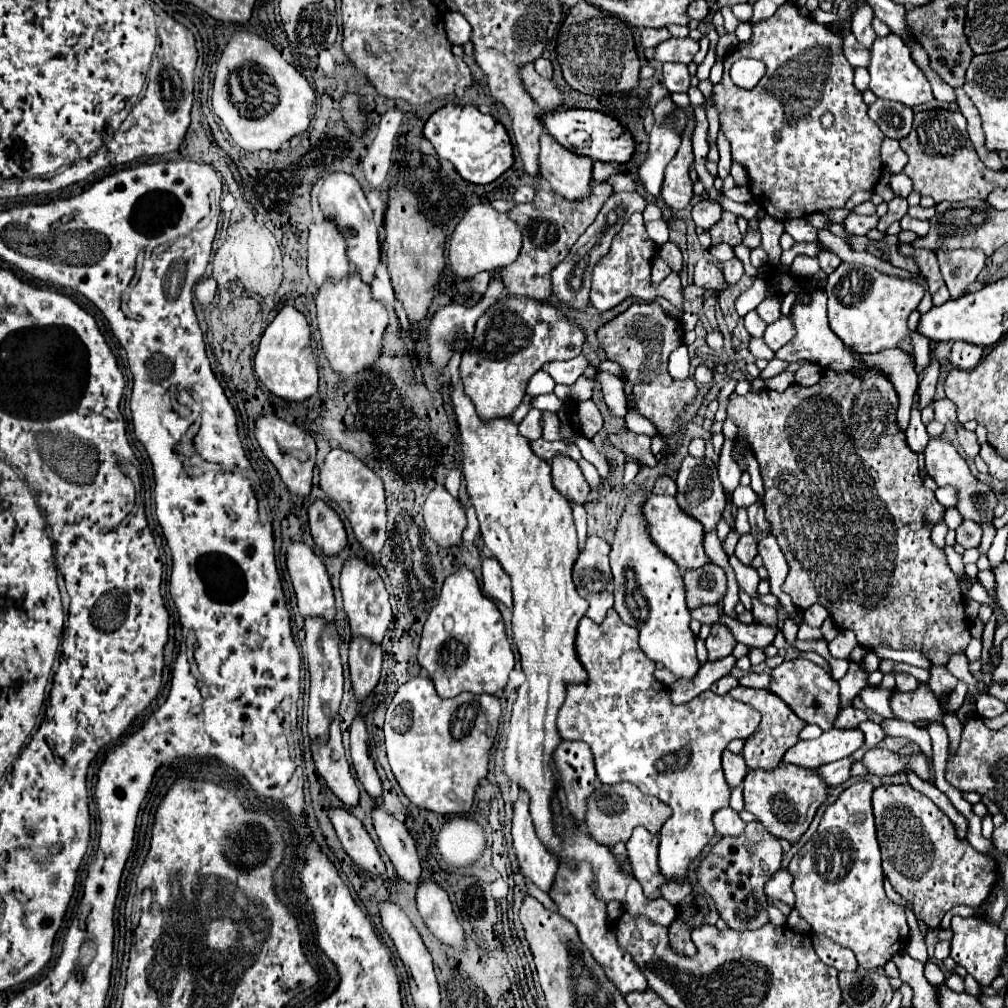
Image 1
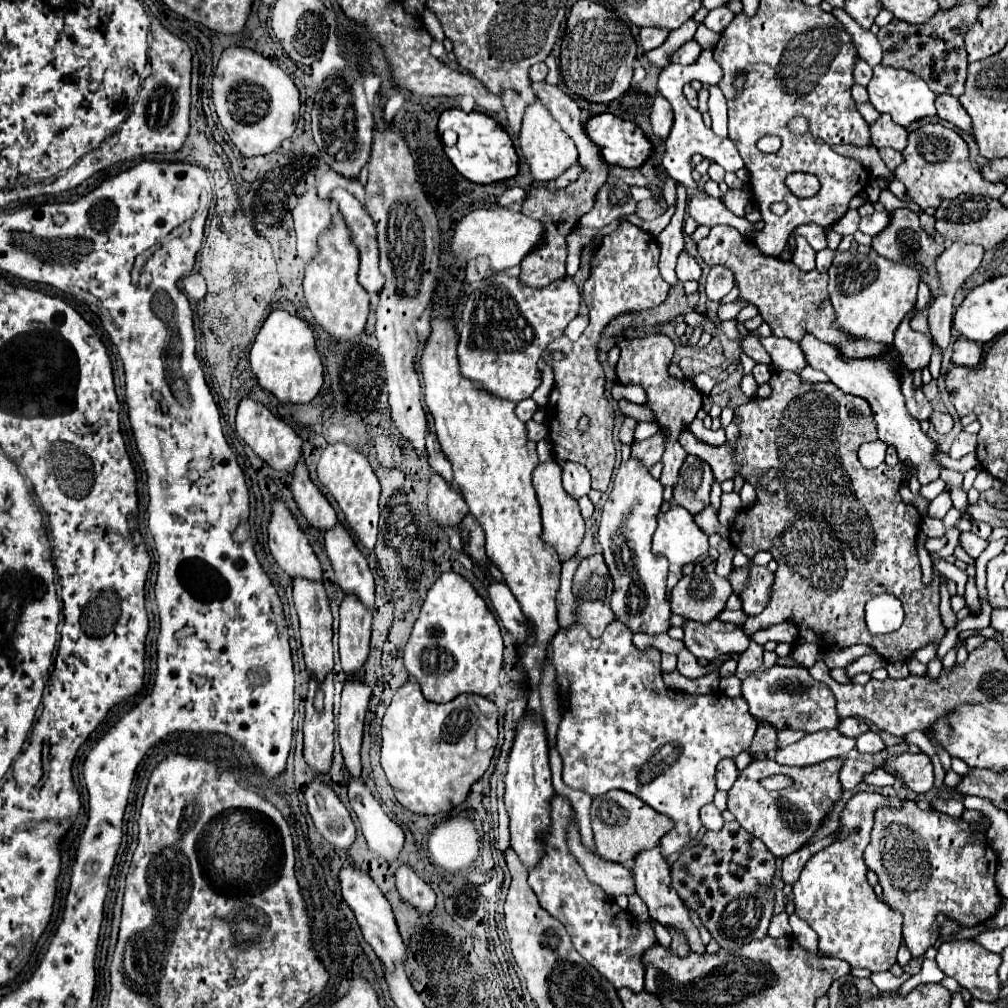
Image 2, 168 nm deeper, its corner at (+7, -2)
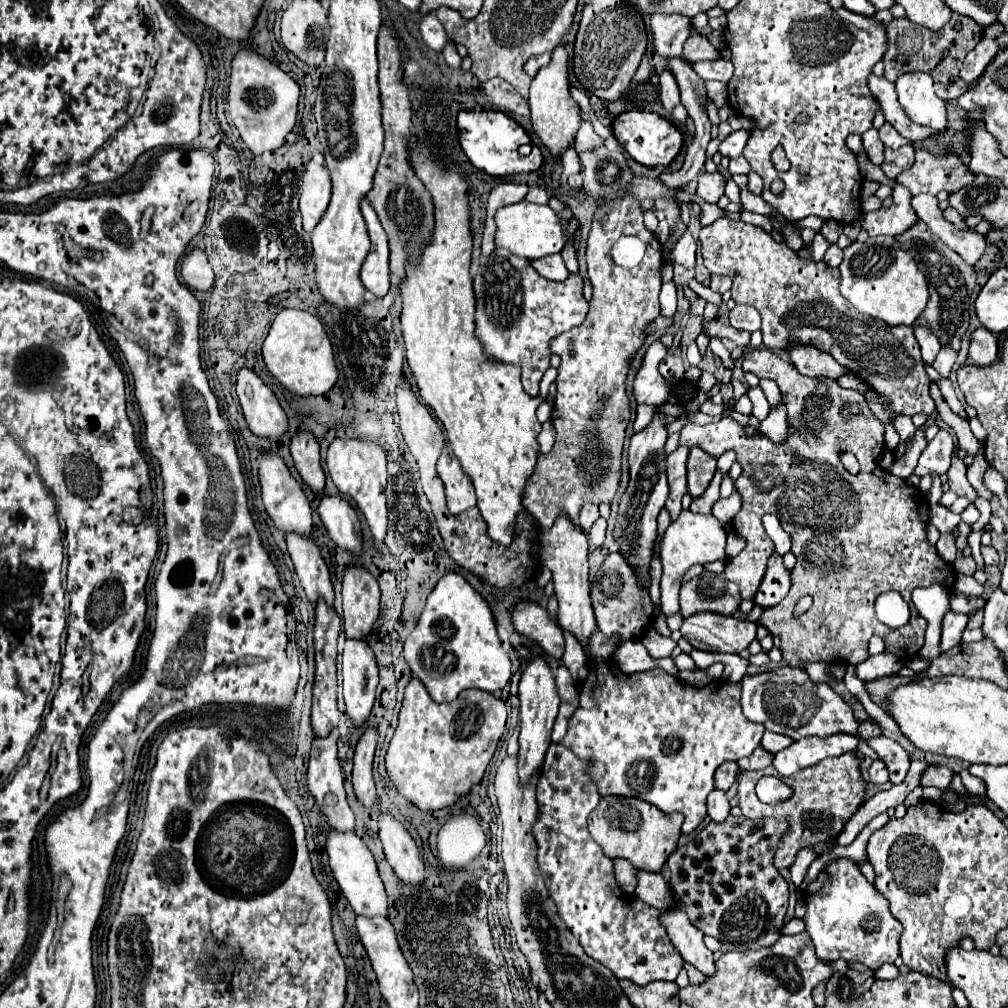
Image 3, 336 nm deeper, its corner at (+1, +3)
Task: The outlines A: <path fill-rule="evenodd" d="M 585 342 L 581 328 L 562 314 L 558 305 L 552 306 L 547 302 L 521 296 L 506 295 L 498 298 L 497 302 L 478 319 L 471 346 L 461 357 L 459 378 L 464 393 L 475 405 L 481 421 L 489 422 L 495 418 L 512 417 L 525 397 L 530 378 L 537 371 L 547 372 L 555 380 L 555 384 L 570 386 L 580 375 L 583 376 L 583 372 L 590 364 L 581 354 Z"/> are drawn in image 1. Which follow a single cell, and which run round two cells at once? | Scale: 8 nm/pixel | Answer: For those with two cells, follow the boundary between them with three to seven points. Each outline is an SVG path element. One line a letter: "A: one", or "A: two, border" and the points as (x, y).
A: two, border (580, 354), (569, 359), (547, 361), (541, 369)

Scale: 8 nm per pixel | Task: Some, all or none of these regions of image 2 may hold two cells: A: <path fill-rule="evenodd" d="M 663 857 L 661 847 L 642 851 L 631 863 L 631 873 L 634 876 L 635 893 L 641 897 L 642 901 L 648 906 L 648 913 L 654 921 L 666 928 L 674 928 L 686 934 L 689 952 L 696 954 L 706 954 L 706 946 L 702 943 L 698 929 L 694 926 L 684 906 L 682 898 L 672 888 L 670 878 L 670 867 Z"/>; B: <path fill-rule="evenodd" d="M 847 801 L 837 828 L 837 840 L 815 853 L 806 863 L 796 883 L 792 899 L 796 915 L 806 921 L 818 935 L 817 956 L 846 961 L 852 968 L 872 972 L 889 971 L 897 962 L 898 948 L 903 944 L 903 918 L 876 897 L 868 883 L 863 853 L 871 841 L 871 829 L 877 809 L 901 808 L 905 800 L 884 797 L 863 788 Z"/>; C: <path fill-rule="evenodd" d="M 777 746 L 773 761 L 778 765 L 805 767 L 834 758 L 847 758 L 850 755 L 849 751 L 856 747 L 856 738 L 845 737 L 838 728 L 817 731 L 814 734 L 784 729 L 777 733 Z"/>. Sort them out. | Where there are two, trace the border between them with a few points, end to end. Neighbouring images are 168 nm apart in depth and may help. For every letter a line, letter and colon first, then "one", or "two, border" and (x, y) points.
A: one
B: one
C: two, border (807, 734), (796, 742), (778, 747)

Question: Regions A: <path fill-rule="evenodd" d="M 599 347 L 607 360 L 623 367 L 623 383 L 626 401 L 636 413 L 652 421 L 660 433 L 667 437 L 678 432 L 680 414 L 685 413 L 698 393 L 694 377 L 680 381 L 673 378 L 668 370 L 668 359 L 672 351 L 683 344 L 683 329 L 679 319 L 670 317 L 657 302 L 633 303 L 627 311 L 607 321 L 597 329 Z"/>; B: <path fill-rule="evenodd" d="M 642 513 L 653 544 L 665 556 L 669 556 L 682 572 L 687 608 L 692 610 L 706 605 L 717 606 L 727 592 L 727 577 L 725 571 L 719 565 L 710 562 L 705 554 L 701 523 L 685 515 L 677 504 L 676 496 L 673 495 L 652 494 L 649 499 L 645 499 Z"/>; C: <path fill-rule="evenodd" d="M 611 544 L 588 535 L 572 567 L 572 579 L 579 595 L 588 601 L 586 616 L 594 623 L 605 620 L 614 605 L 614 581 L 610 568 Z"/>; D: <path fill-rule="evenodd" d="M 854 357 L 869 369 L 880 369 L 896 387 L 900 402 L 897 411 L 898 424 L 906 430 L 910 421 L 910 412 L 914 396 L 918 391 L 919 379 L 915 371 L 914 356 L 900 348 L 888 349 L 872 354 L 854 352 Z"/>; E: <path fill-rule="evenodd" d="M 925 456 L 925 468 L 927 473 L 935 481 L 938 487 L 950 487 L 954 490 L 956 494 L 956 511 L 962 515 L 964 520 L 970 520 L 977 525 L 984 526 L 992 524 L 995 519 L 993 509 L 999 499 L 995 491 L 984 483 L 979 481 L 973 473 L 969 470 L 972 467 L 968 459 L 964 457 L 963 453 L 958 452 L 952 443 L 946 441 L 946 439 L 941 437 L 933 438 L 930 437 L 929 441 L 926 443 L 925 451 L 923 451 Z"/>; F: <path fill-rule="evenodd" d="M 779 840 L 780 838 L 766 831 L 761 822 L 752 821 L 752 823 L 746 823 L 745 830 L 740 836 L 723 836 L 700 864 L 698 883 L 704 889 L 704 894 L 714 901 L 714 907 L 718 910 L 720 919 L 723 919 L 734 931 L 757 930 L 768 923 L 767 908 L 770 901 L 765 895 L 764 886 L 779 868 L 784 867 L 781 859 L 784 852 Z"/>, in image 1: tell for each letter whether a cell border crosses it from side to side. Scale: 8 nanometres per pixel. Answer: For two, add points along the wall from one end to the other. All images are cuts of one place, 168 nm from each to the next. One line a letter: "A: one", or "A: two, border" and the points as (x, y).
A: one
B: two, border (709, 562), (707, 561), (698, 567), (681, 571)
C: one
D: one
E: one
F: one

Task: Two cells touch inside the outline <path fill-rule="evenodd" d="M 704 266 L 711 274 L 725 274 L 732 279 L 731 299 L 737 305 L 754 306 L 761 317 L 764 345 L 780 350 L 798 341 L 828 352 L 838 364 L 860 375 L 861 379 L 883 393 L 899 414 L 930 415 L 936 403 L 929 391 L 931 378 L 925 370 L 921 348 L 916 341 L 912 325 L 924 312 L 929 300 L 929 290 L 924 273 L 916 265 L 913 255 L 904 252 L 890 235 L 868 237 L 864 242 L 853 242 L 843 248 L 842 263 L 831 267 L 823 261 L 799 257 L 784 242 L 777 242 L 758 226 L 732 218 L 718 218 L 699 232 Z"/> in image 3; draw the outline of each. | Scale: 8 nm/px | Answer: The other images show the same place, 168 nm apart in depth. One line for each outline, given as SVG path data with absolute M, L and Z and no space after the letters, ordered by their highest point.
M718 218L709 226L704 226L699 233L706 269L711 274L725 274L732 279L731 299L737 305L754 306L760 312L759 329L767 349L784 349L785 345L793 341L810 344L831 354L838 364L856 372L868 385L883 393L891 400L895 412L911 417L923 413L930 417L936 411L936 403L929 391L931 378L926 373L921 348L914 336L912 325L890 326L856 311L840 293L841 273L838 267L828 266L823 261L805 260L790 249L785 241L777 242L762 228L742 220Z
M890 235L868 237L864 242L853 242L843 248L843 259L838 266L841 273L840 293L856 311L890 326L913 325L924 312L929 300L929 290L924 273L916 265L913 255L904 252Z

